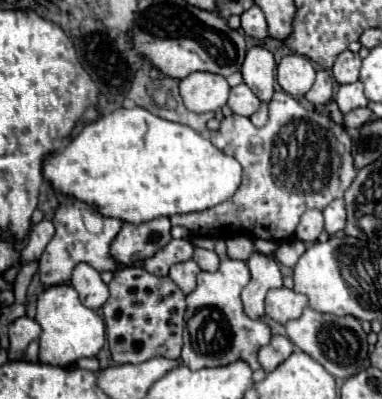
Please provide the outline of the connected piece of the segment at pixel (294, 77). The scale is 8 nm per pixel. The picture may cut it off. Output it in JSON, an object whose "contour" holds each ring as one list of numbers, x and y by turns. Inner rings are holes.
{"contour":[[286,55,278,65,278,85,292,97,304,97,314,83,316,69,310,59,302,55]]}

